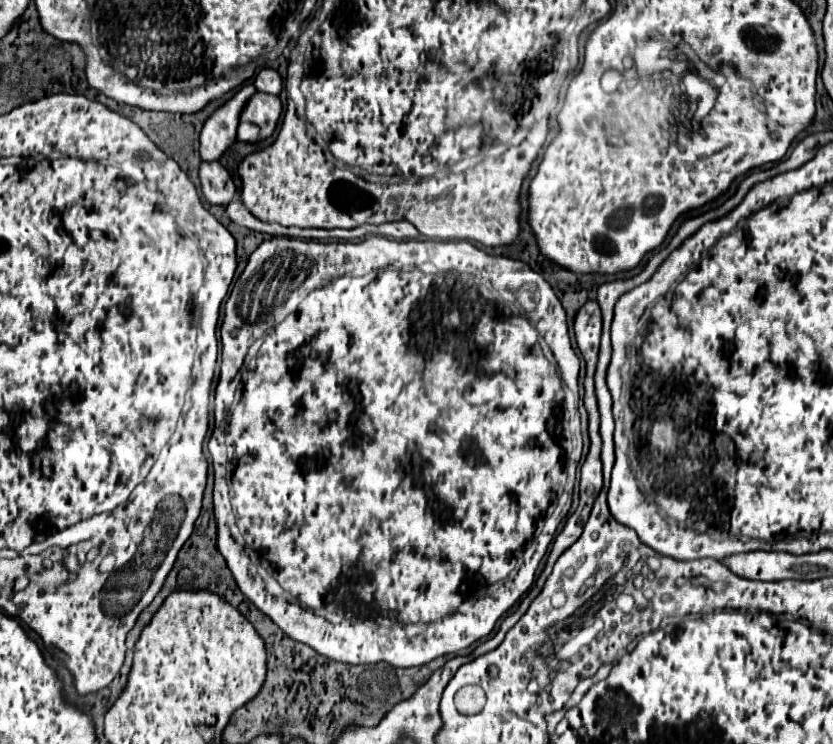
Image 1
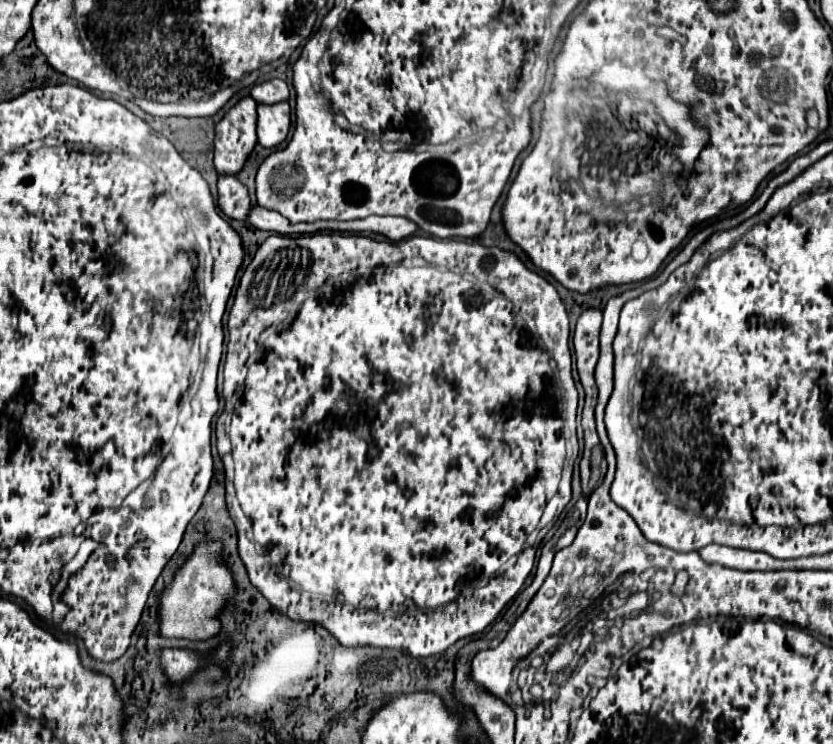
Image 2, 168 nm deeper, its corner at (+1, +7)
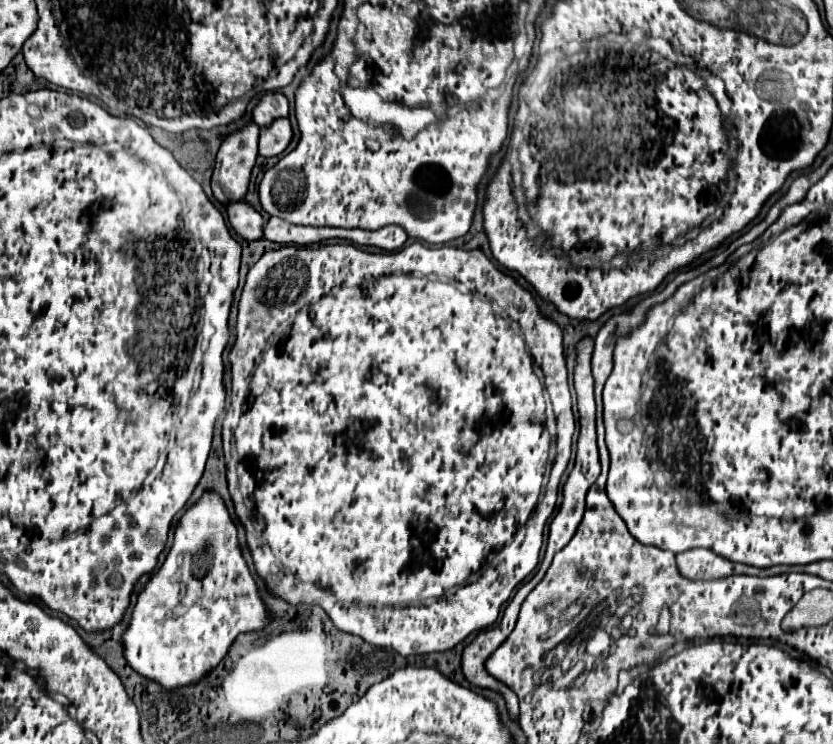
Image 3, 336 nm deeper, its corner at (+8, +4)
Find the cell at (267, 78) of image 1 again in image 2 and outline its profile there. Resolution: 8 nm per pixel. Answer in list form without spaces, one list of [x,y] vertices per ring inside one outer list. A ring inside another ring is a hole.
[[[272,79],[260,85],[252,87],[252,99],[260,105],[274,105],[274,103],[282,103],[290,99],[290,91],[288,85],[280,79]]]

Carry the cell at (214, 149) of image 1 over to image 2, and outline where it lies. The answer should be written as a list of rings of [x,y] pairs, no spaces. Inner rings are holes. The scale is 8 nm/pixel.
[[[252,97],[242,99],[216,125],[214,165],[220,175],[238,175],[256,147],[256,103]]]

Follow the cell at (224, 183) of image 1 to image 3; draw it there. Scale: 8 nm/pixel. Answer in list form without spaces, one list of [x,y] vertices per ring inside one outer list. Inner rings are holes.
[[[237,200],[227,204],[227,218],[233,230],[245,238],[245,240],[257,240],[261,238],[261,228],[263,228],[263,218],[261,214],[251,208],[245,200]]]

